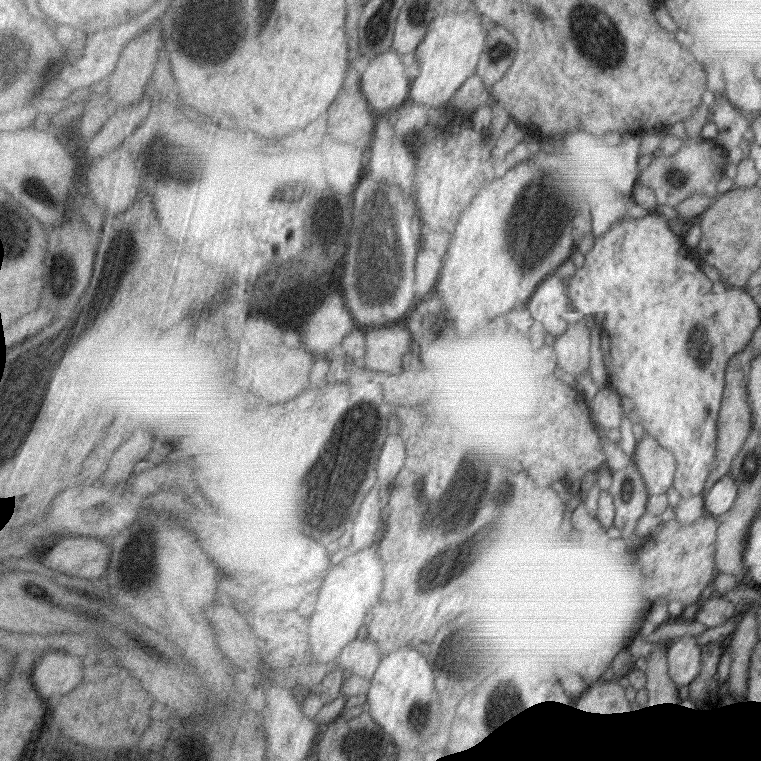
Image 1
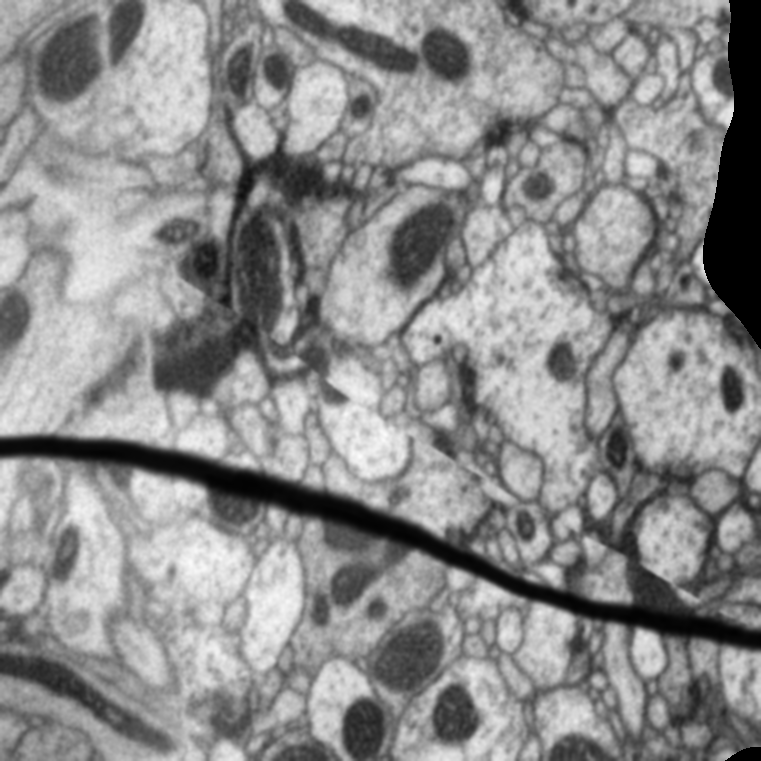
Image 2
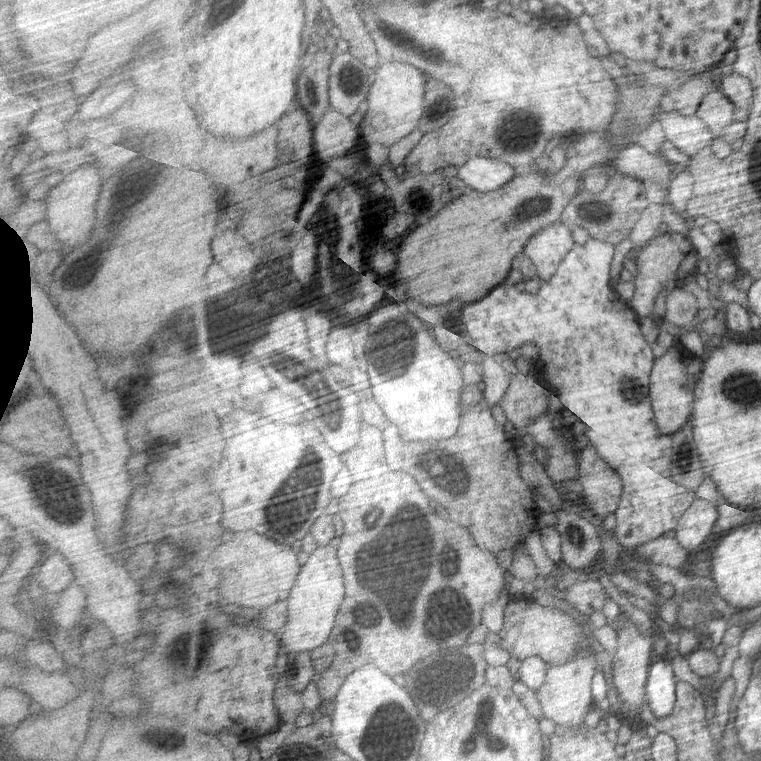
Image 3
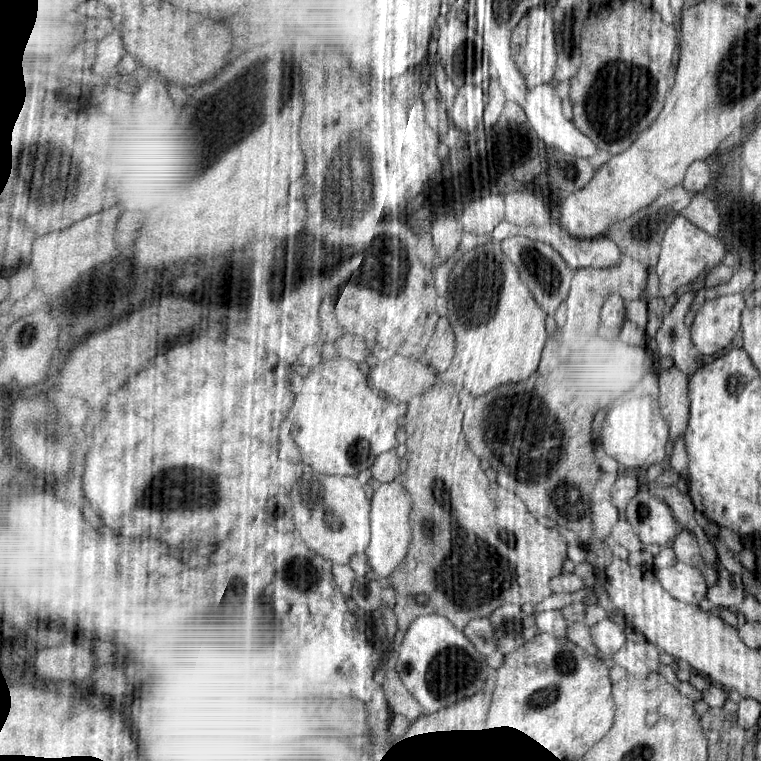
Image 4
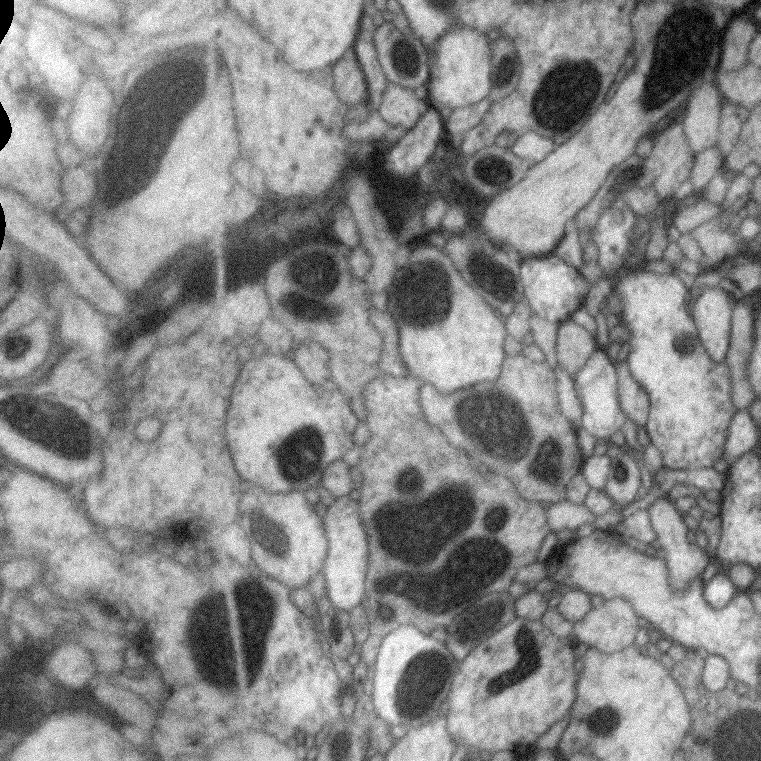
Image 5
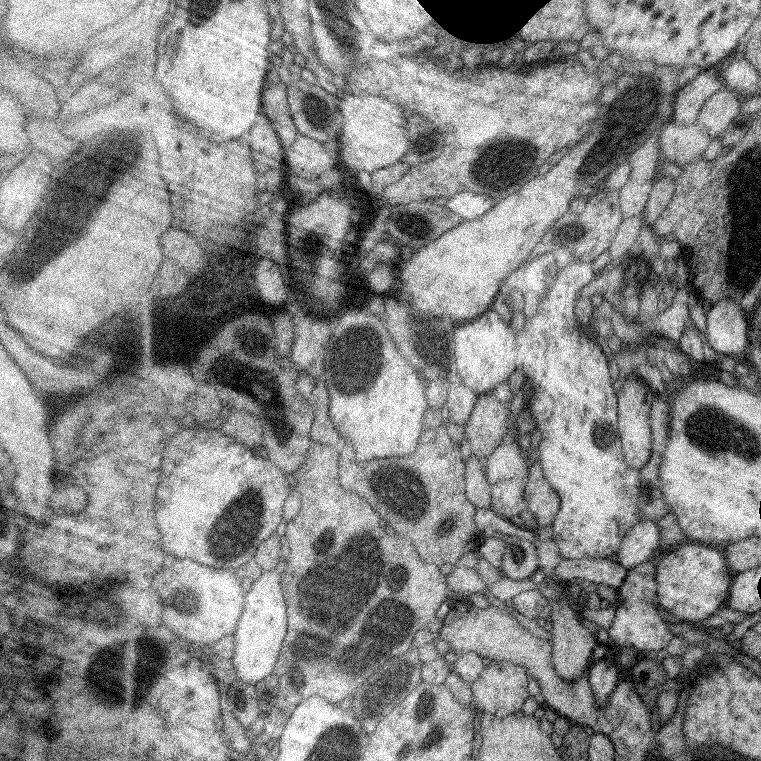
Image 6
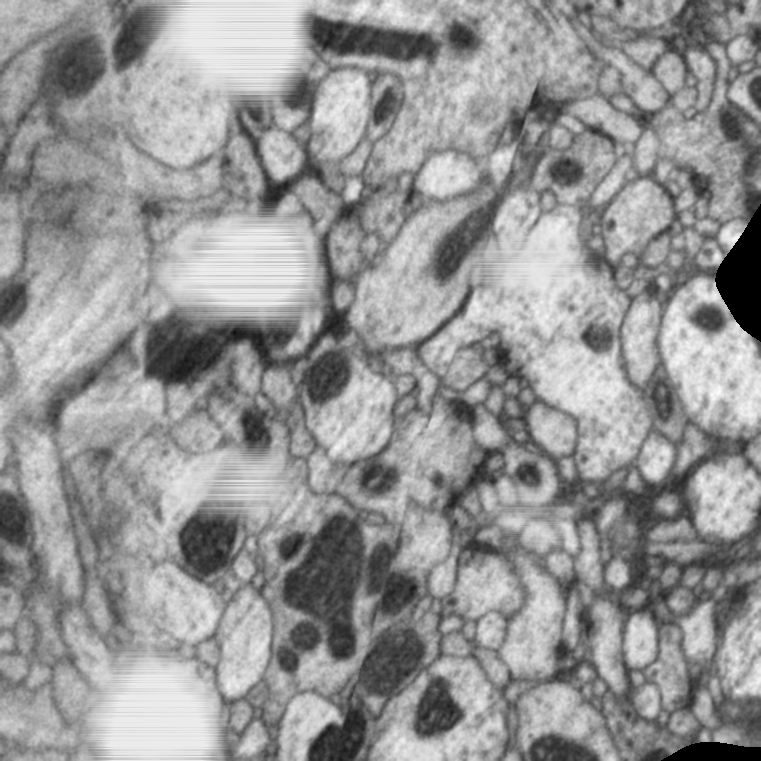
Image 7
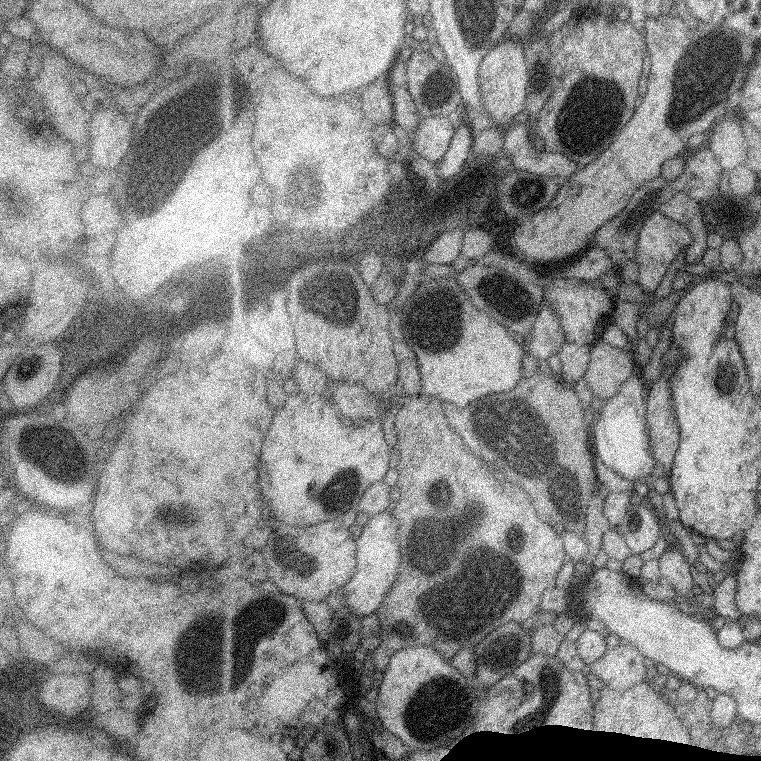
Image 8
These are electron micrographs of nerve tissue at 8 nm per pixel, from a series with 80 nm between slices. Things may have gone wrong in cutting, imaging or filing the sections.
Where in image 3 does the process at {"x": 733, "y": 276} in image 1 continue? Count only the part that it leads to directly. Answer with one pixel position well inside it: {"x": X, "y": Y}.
{"x": 668, "y": 260}

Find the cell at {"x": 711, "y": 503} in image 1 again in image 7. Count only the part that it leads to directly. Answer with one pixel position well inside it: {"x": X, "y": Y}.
{"x": 657, "y": 462}

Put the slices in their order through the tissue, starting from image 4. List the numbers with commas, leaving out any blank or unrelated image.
4, 8, 5, 6, 3, 7, 2, 1

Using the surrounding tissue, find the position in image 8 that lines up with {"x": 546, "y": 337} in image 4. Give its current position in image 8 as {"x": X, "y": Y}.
{"x": 521, "y": 349}

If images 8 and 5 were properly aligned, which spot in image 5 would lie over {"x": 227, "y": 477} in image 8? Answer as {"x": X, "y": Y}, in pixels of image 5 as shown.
{"x": 204, "y": 432}

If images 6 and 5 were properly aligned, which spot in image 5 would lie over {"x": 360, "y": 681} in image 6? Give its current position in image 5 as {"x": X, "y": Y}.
{"x": 445, "y": 615}

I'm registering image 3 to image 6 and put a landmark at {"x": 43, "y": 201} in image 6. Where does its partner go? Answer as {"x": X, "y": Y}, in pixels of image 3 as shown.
{"x": 96, "y": 202}

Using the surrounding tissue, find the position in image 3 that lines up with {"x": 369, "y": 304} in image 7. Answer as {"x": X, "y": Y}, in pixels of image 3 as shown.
{"x": 403, "y": 268}

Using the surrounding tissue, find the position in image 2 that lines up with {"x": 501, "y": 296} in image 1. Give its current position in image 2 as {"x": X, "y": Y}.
{"x": 368, "y": 329}

